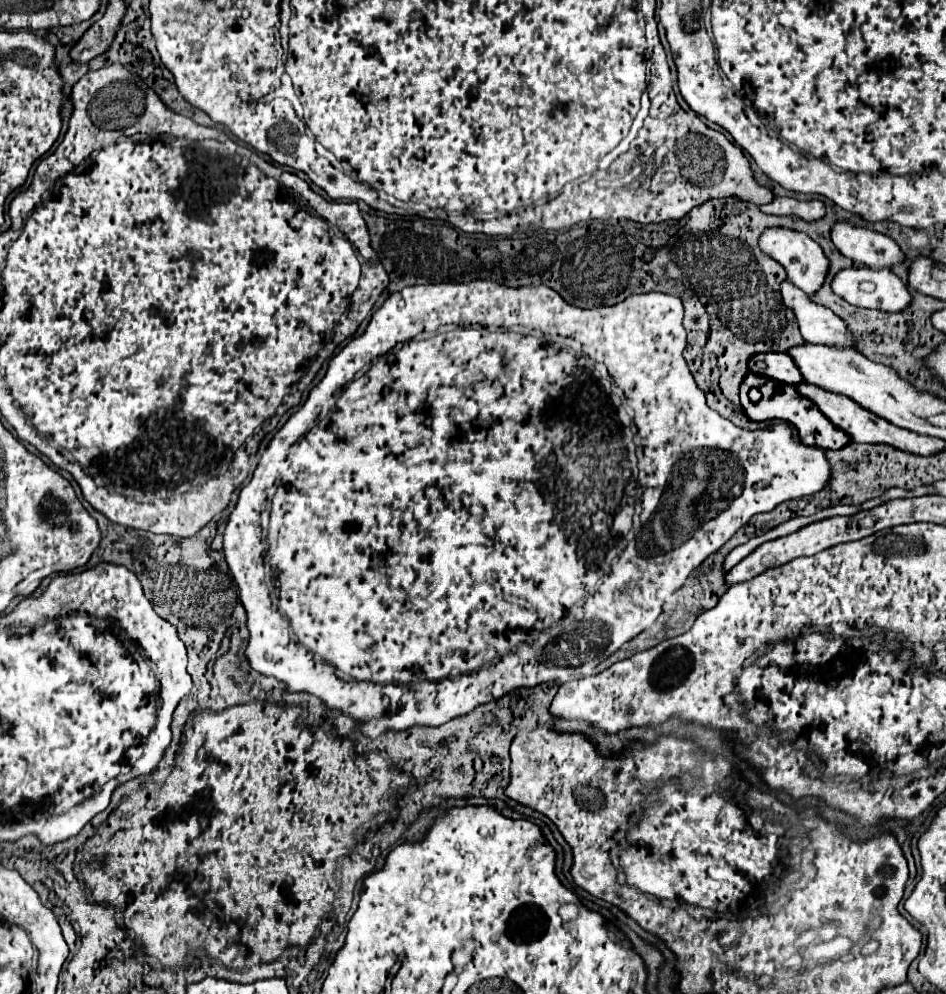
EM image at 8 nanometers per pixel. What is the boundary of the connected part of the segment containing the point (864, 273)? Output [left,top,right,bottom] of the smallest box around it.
[831,266,911,312]

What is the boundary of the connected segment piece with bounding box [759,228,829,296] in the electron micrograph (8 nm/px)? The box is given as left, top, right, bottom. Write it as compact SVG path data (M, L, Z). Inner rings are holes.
M769 228L761 234L761 244L759 246L765 254L769 254L779 264L783 264L783 268L787 272L787 278L797 288L801 288L809 296L819 292L819 288L823 286L825 276L829 272L829 258L823 254L821 246L817 242L813 242L807 234L795 232L795 230L789 230L789 228Z

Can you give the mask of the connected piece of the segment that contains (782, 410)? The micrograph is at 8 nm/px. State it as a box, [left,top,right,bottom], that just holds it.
[741,374,849,450]

